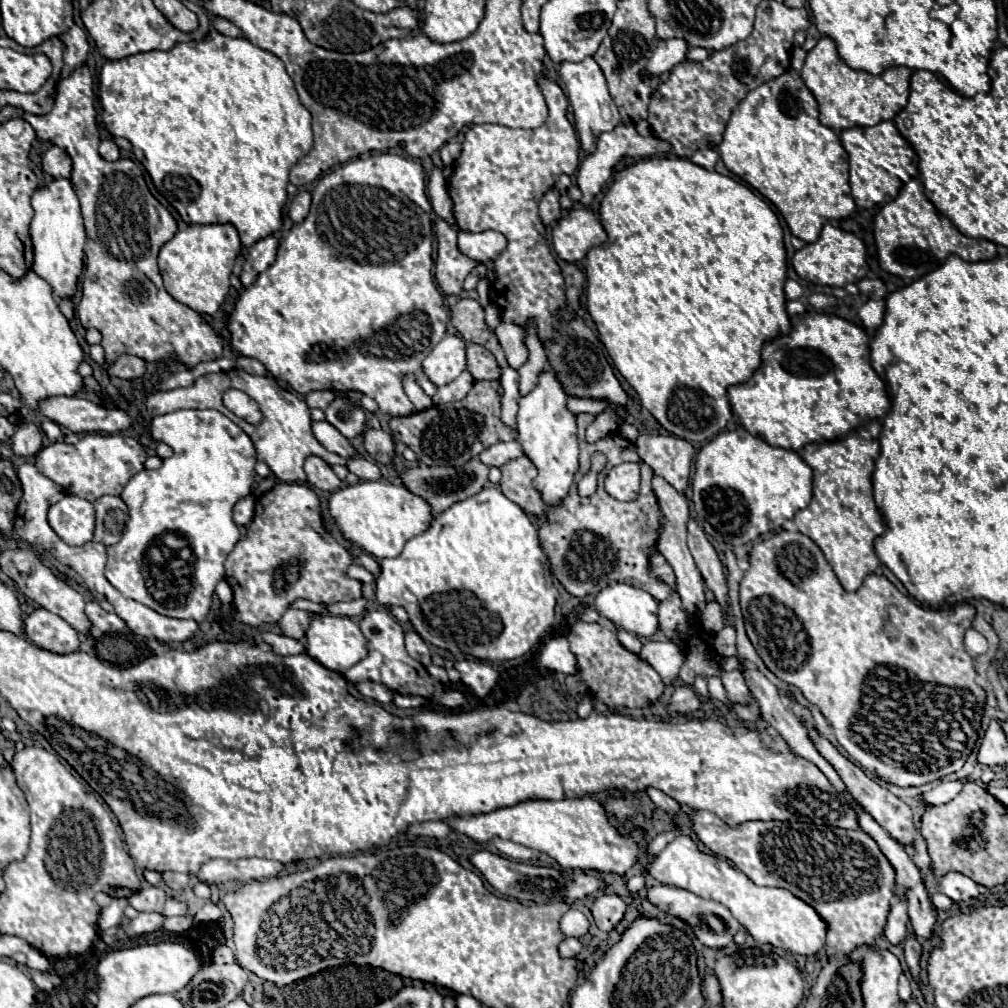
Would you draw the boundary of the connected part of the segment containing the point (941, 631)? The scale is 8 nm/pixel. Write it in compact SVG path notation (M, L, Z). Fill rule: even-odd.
M780 530L768 540L762 540L752 546L750 550L750 568L746 570L742 582L740 582L740 604L742 604L742 614L746 622L746 632L758 650L758 656L764 660L766 668L774 672L780 680L794 684L802 690L804 698L820 708L824 718L832 724L836 740L840 746L848 752L848 756L858 762L866 772L878 776L880 780L894 784L894 786L922 786L934 780L940 780L948 774L958 772L968 754L972 752L978 730L980 730L980 718L984 710L984 700L986 692L974 682L976 670L974 670L974 658L966 652L964 648L964 632L972 626L972 618L976 614L974 606L970 604L958 604L956 608L948 610L924 610L922 606L914 604L908 596L904 596L886 576L878 574L868 574L862 582L862 586L856 592L846 592L842 584L838 582L836 574L832 572L830 564L826 562L822 550L804 534L800 532L788 532Z

